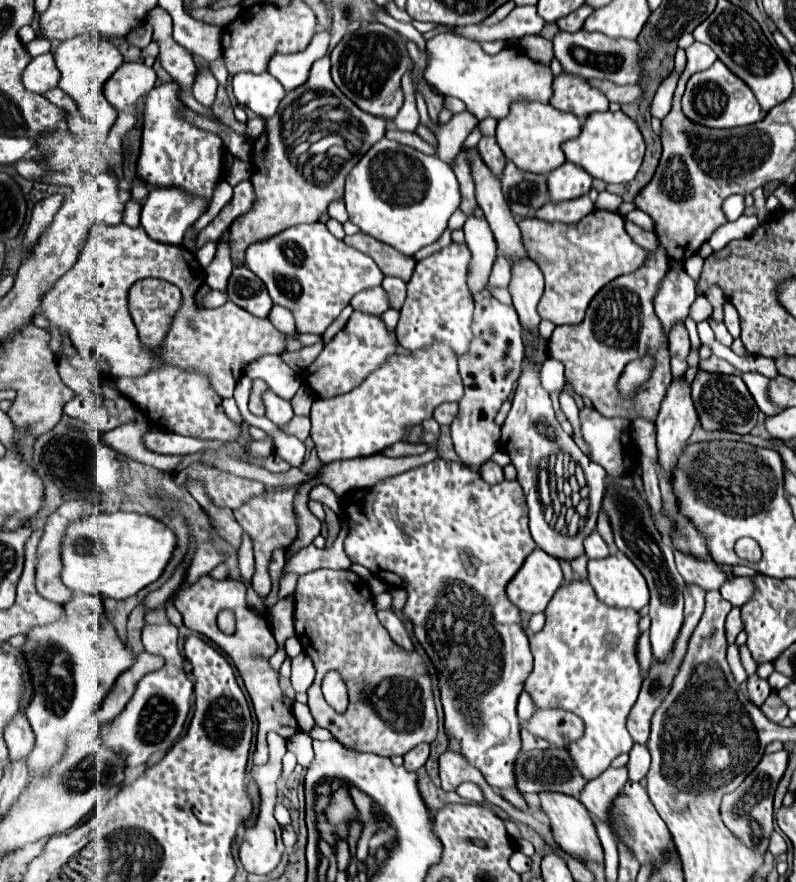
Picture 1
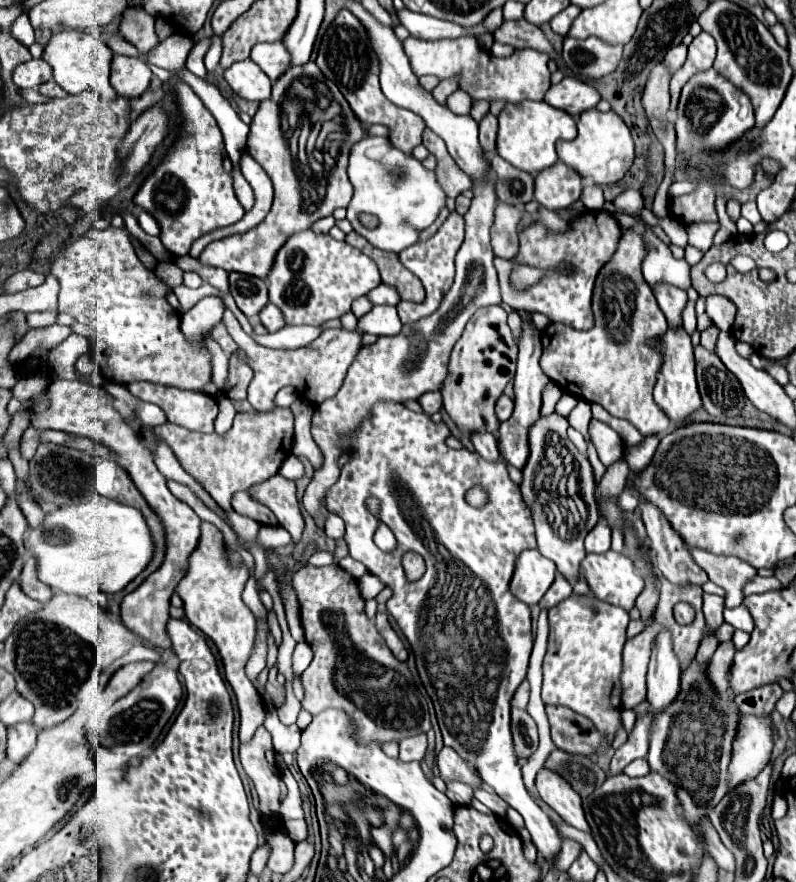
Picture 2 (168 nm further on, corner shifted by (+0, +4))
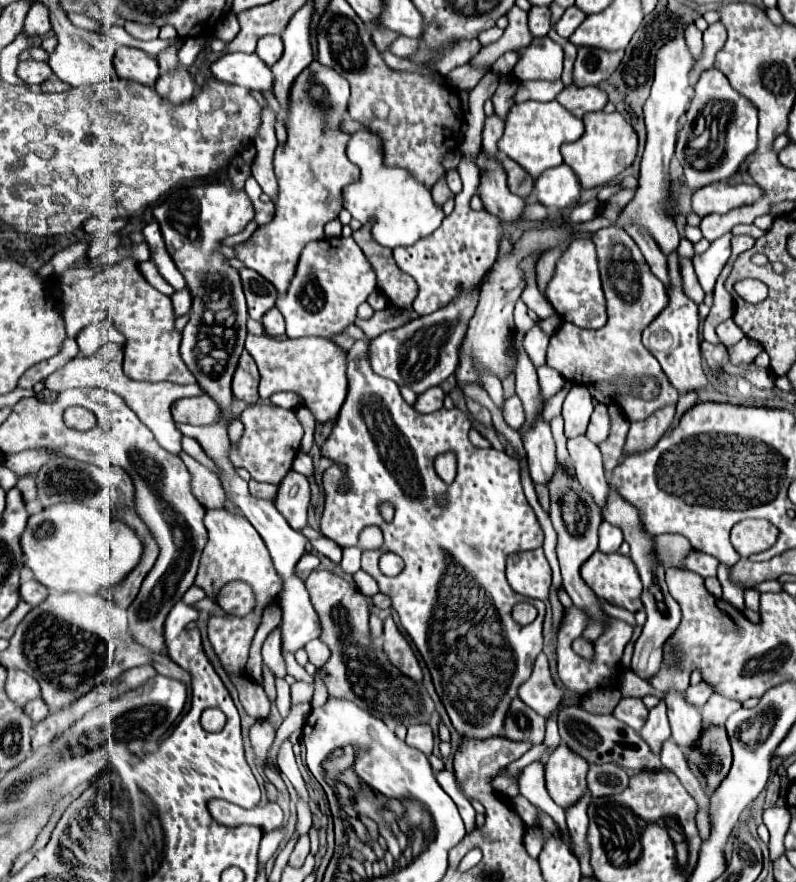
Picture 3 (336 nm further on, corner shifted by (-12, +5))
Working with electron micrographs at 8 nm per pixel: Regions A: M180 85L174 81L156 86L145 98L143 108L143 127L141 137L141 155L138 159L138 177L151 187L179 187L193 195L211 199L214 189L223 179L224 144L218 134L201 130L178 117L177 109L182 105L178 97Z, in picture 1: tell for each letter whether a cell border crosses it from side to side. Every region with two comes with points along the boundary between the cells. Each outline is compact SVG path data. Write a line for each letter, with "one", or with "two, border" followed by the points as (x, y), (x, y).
A: one

